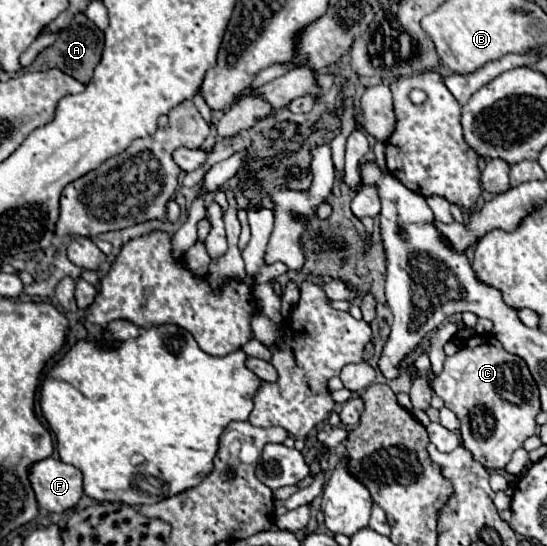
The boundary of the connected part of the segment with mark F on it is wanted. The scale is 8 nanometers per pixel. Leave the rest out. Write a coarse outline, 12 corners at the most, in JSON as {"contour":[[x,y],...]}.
{"contour":[[58,458],[32,468],[32,488],[48,512],[84,496],[82,472]]}

